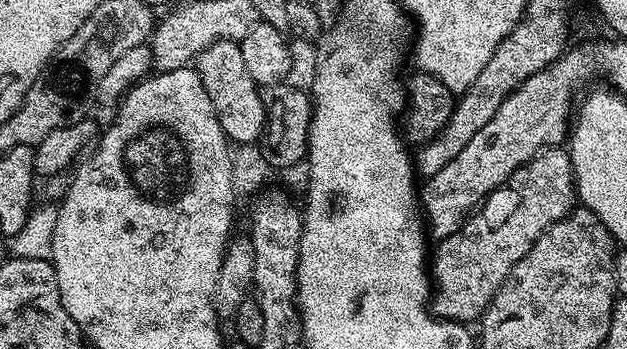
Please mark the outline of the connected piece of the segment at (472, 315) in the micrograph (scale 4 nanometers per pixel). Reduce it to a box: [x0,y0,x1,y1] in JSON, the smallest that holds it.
[430,146,577,325]

